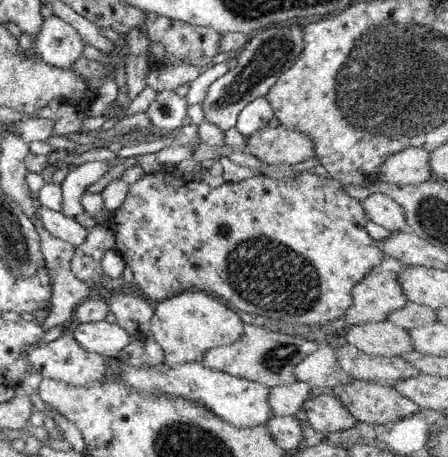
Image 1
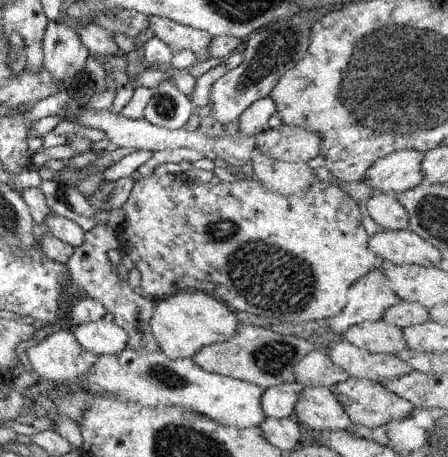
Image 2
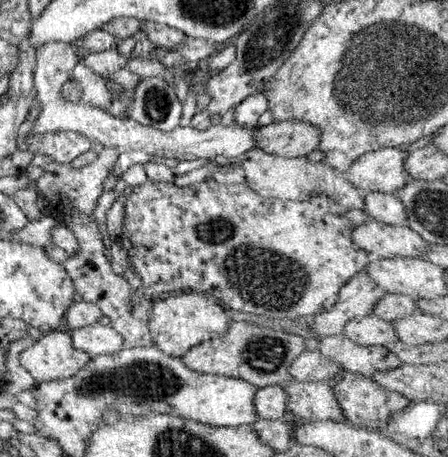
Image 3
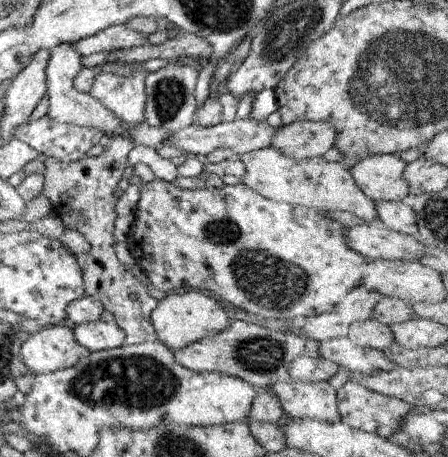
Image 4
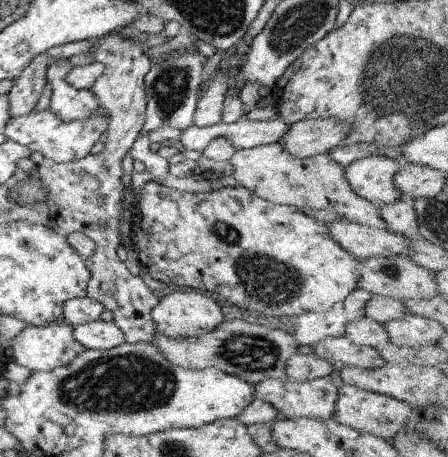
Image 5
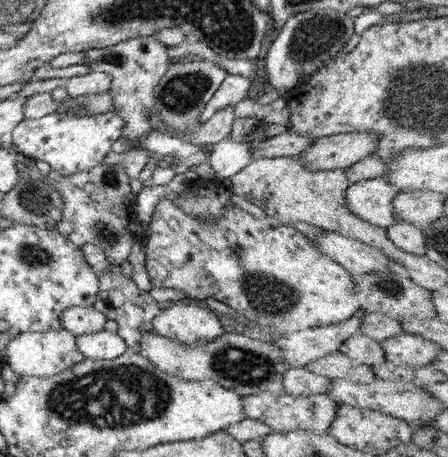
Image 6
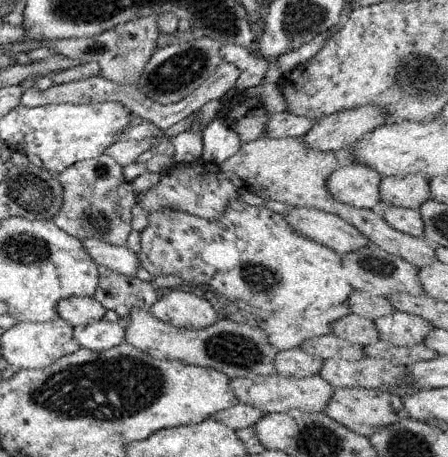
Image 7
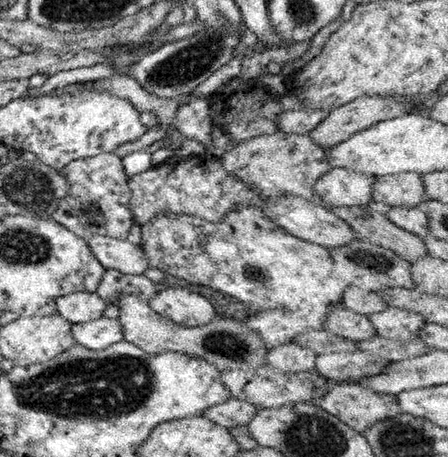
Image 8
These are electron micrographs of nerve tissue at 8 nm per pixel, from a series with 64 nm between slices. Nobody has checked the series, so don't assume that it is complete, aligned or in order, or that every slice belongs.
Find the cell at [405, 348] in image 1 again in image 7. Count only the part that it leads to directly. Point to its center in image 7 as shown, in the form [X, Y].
[358, 331]

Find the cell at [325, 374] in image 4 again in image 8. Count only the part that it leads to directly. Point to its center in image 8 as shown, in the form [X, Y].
[291, 358]

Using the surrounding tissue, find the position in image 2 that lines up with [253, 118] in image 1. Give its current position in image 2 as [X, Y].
[253, 118]

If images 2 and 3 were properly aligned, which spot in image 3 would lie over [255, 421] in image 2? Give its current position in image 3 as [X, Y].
[255, 420]

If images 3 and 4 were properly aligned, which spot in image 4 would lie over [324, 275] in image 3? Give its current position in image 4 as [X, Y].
[329, 278]

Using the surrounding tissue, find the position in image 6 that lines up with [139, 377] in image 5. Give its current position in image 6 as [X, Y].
[140, 388]

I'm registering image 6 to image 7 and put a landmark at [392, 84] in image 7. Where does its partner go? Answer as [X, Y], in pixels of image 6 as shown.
[403, 104]

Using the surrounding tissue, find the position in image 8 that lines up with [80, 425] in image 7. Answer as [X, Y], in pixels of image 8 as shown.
[81, 422]

